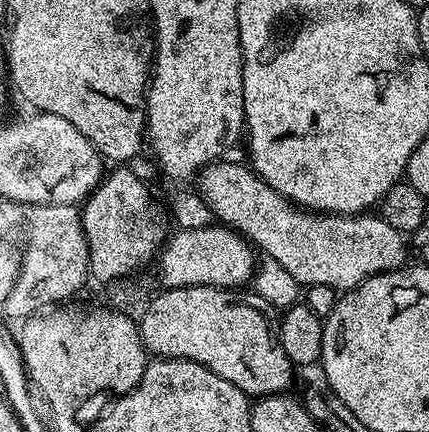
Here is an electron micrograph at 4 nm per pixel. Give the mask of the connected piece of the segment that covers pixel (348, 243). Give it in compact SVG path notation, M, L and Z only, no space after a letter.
M216 161L201 170L197 178L201 200L208 205L220 223L248 238L258 251L263 250L268 259L283 266L299 286L331 286L338 292L346 292L357 288L367 277L381 272L392 272L404 267L408 261L406 258L409 246L406 237L380 215L316 213L300 209L267 186L248 165L227 161Z

